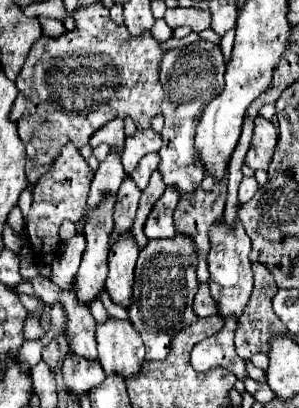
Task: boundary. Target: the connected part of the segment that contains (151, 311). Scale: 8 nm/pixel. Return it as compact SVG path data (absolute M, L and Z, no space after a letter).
M182 235L162 241L148 241L148 245L140 251L136 263L134 303L130 305L128 313L130 323L142 335L148 361L166 359L172 337L198 319L192 311L192 299L198 291L196 263L198 257L194 257L194 245L190 239L182 239Z

